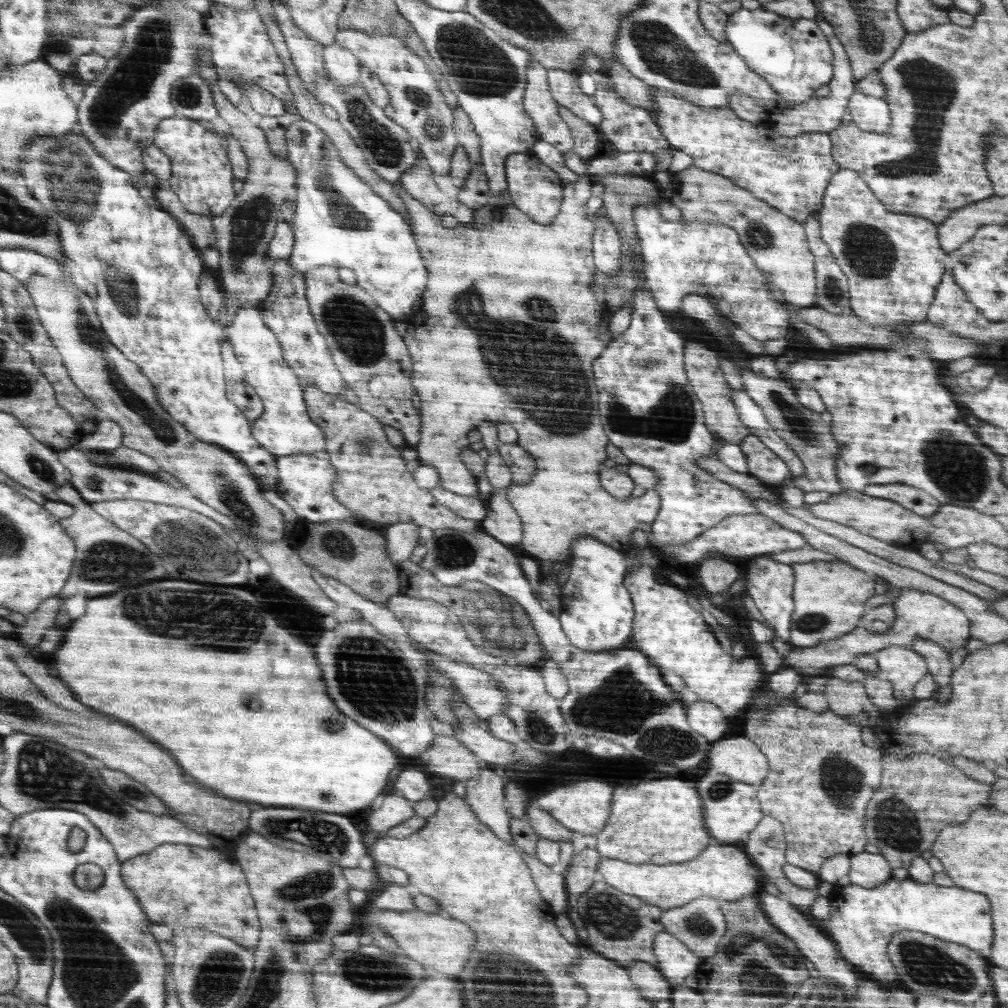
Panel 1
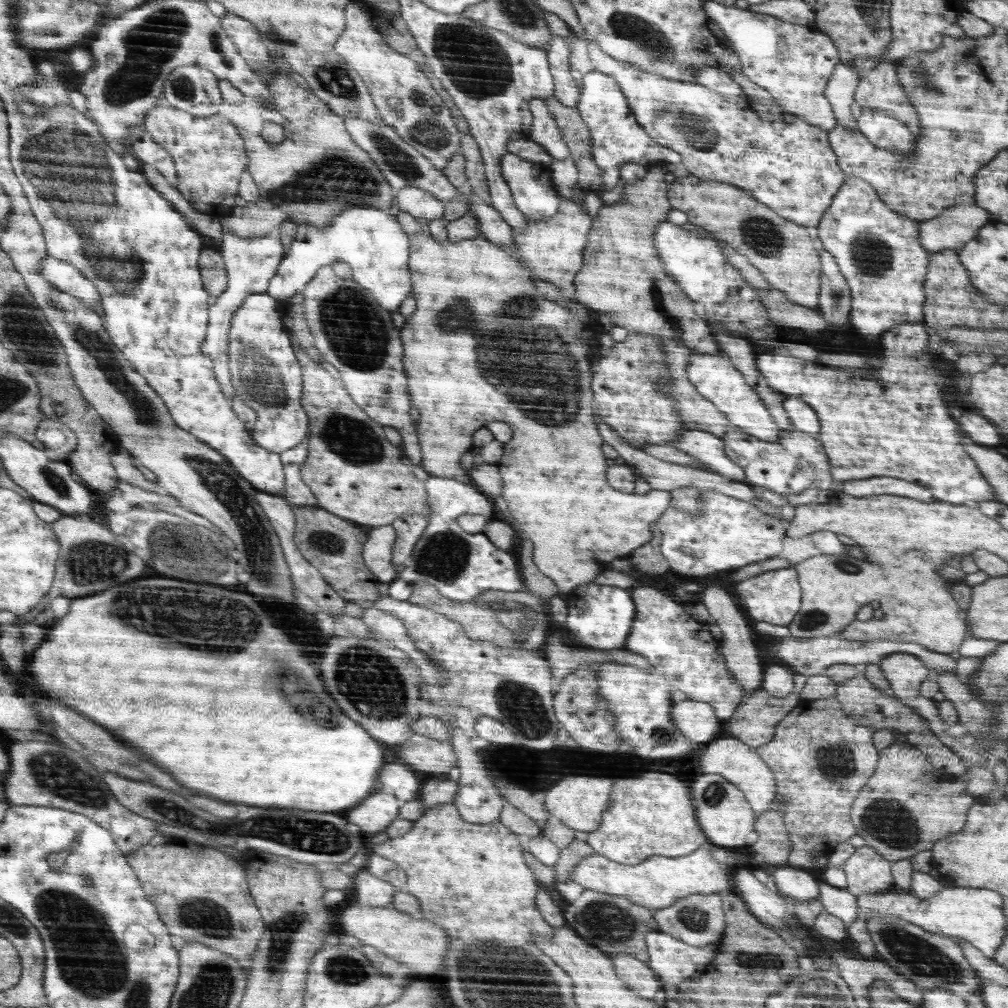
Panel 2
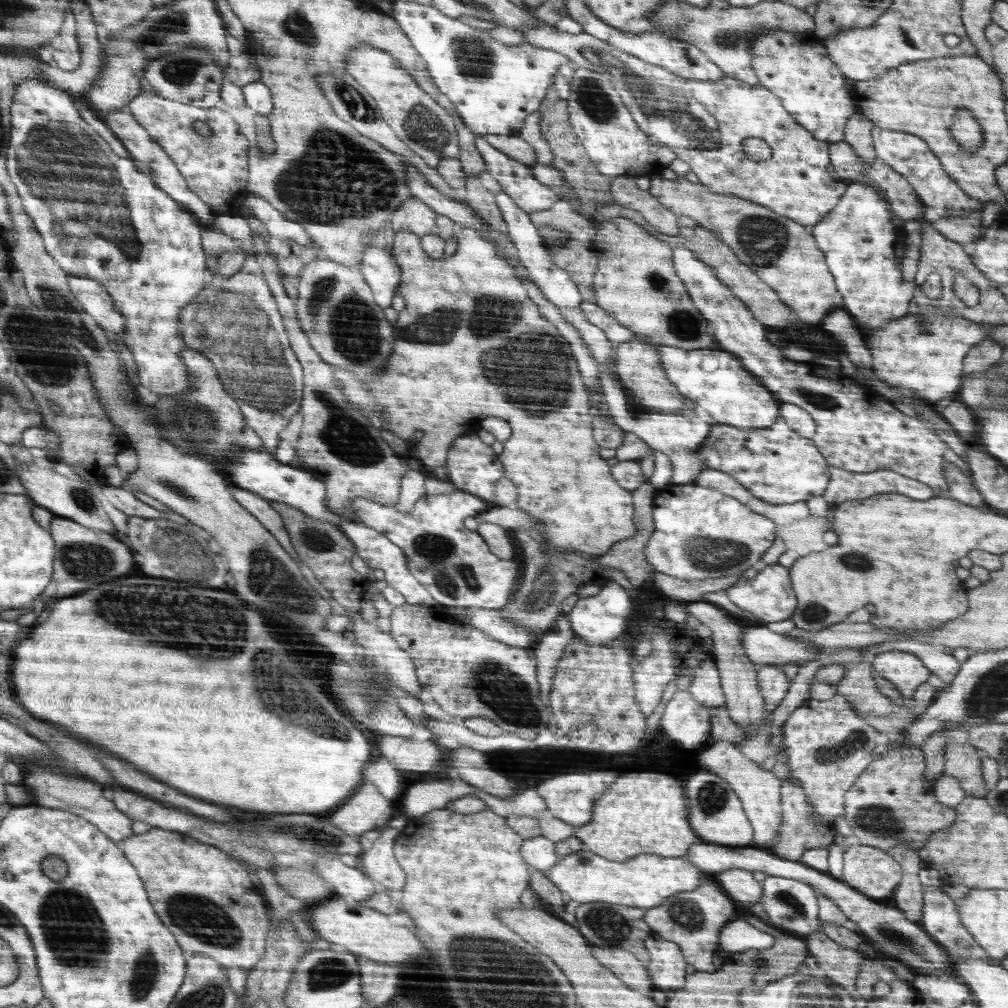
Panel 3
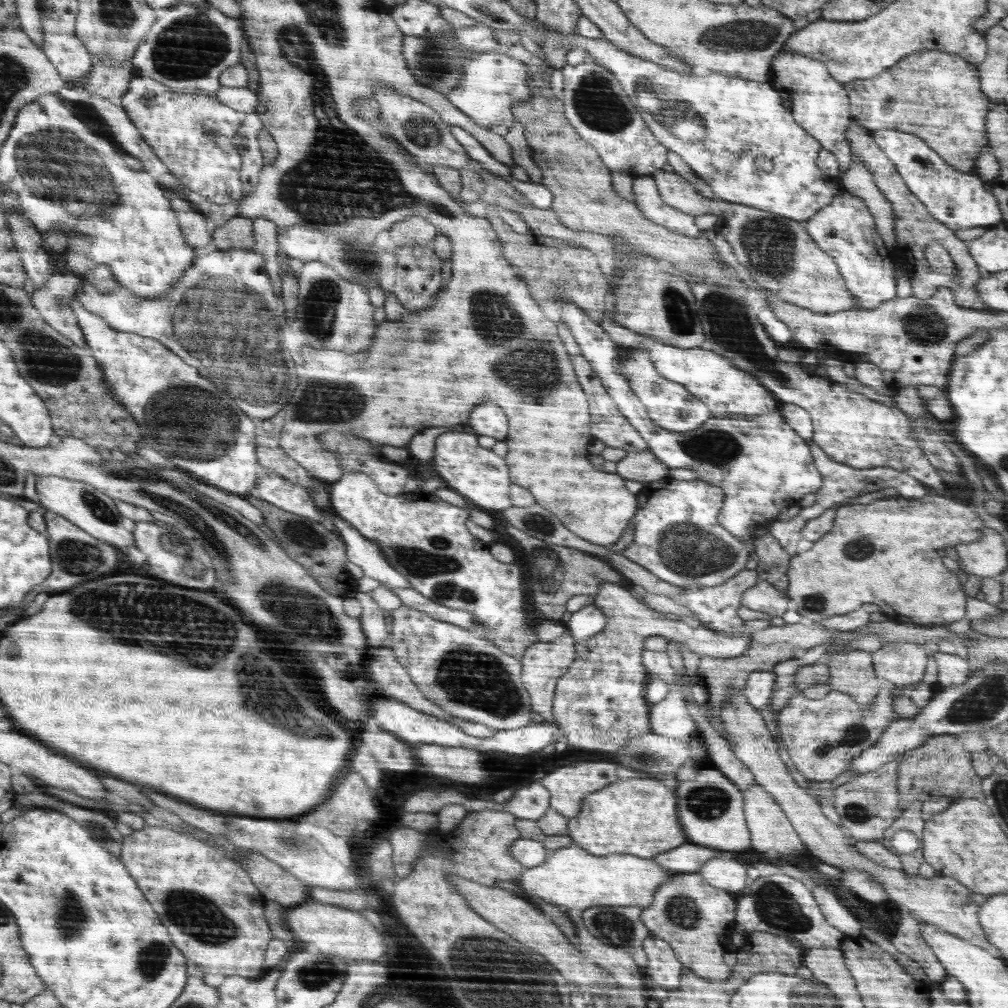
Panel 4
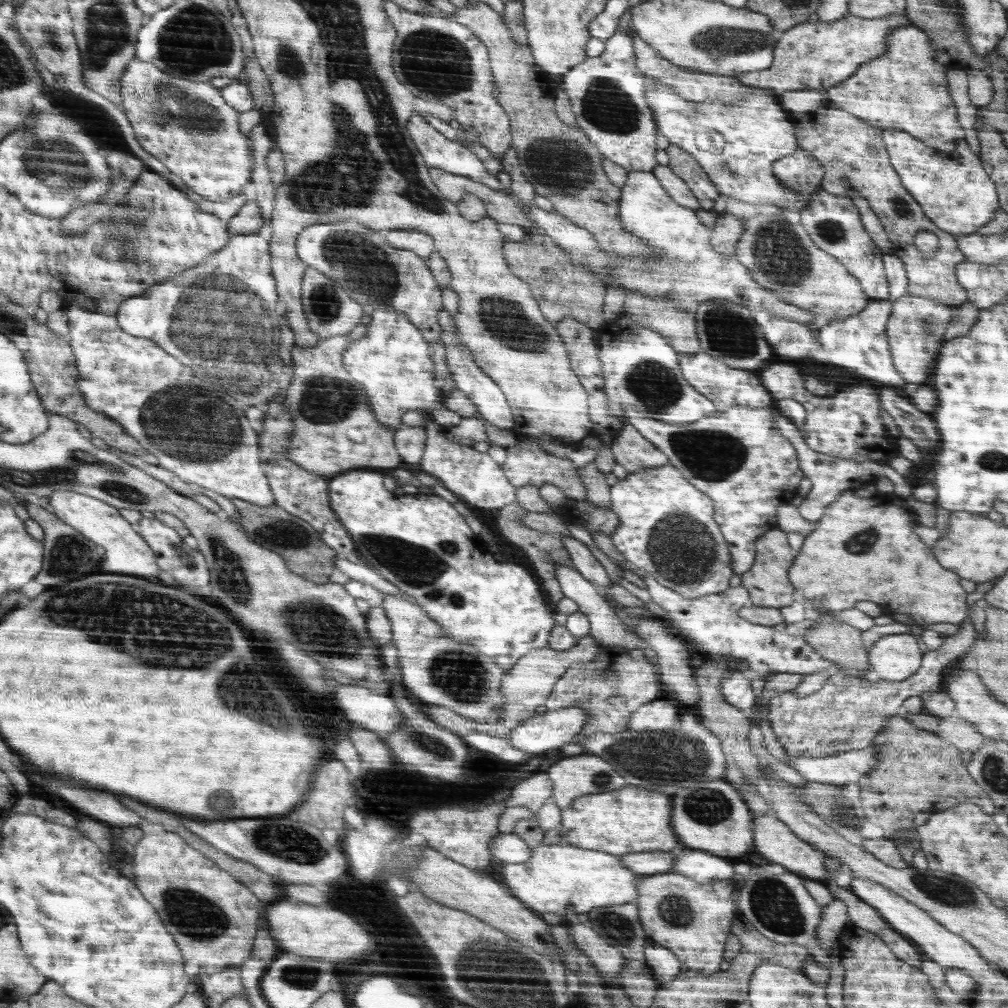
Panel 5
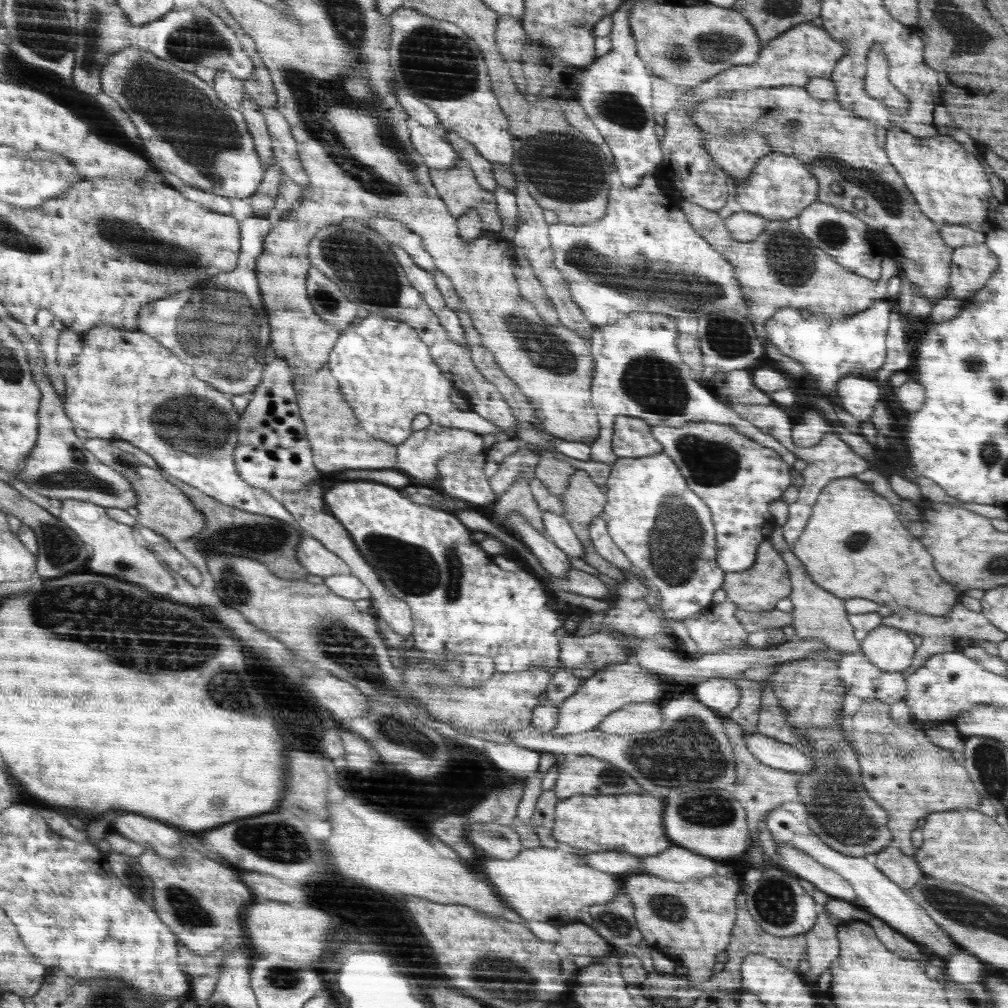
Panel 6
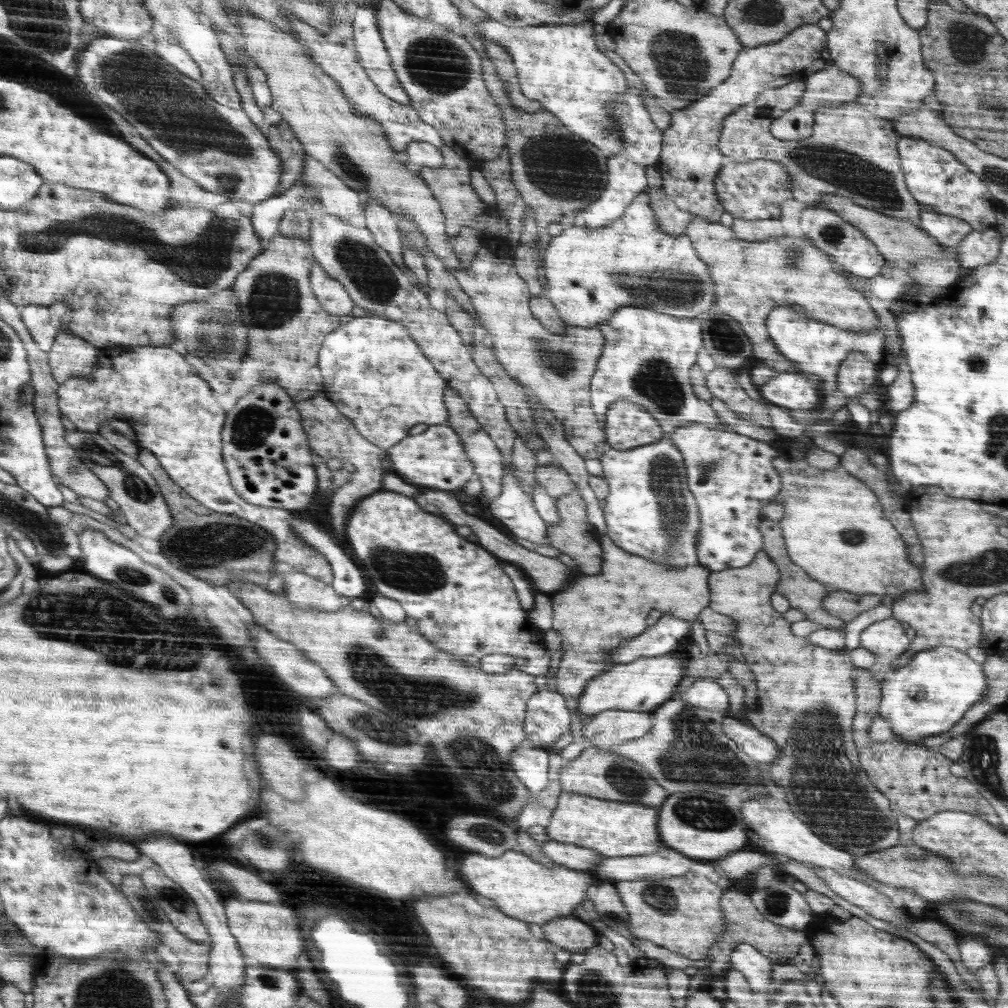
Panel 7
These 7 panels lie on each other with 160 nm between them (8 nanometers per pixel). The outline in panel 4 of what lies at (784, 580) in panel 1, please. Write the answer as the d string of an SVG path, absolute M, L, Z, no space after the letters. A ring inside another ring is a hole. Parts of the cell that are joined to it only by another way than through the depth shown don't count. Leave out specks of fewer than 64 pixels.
M758 581L742 594L741 601L745 607L774 617L781 617L789 609L788 594L772 582Z

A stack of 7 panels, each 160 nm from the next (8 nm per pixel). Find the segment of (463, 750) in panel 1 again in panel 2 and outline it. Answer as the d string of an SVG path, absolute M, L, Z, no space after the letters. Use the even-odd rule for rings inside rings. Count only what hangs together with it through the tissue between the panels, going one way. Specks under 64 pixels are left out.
M422 734L410 736L402 745L396 746L396 756L409 768L432 774L447 774L458 765L454 747L448 740L436 740Z

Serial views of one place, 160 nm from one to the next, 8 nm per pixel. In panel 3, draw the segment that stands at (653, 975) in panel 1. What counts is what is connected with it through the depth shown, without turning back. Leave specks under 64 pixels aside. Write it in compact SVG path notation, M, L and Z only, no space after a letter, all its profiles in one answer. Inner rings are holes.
M595 946L593 953L600 963L608 970L627 983L628 986L636 986L642 994L650 994L654 984L650 980L650 974L646 965L640 959L634 958L634 954L626 950L608 950Z

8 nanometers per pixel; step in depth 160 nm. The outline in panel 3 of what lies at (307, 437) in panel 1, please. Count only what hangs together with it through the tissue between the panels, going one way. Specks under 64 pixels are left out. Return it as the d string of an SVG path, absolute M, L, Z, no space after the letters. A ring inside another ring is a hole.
M242 271L231 277L213 274L211 283L200 293L198 300L184 309L181 322L184 322L183 338L186 338L187 348L198 350L211 358L228 392L243 408L248 426L261 438L264 451L274 454L280 442L278 433L302 409L303 365L299 362L299 355L292 350L291 337L284 326L279 301L268 279L262 273L245 274Z

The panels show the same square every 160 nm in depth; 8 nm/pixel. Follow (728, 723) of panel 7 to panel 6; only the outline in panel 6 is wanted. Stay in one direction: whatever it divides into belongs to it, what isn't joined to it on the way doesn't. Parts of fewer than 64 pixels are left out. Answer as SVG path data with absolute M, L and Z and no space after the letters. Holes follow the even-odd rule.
M758 732L746 733L743 742L755 758L772 768L798 774L815 769L816 758L811 758L809 753L802 751L798 746L784 744Z

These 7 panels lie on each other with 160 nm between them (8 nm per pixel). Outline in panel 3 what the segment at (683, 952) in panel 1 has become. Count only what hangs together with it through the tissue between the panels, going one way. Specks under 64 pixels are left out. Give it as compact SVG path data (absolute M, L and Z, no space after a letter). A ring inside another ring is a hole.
M743 915L726 926L720 937L720 948L724 956L732 952L742 952L744 948L762 949L767 943L767 939L754 926L750 926ZM652 931L646 937L645 947L651 956L650 962L645 965L652 982L656 982L662 990L682 988L685 985L686 962L679 946Z

